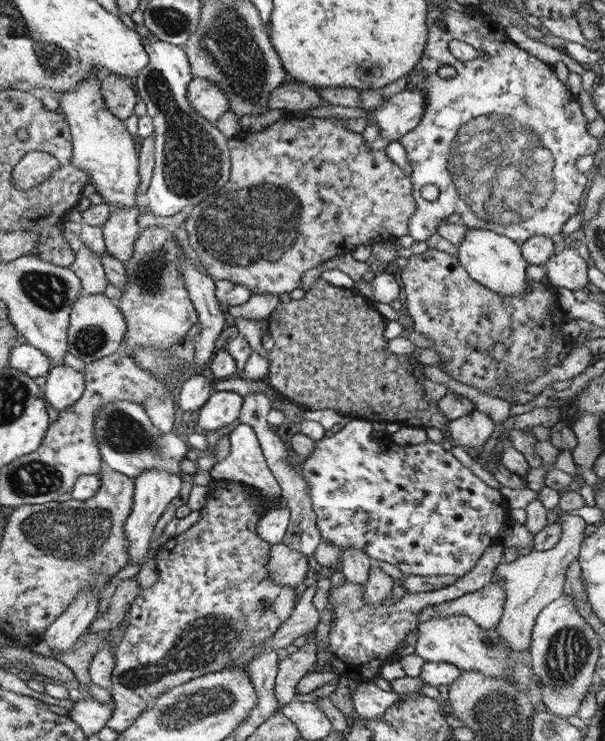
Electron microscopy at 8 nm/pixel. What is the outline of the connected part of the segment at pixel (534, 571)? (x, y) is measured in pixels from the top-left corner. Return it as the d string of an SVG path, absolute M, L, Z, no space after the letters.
M558 506L548 509L548 511L560 514L560 522L562 522L560 541L550 550L532 551L527 556L520 556L510 564L503 561L497 567L492 580L495 582L496 577L500 577L506 596L504 613L496 628L496 633L500 638L506 640L506 644L510 644L510 648L514 652L525 652L531 647L531 635L536 618L547 604L554 602L562 595L566 571L572 562L577 561L585 536L587 525L581 516L568 514Z

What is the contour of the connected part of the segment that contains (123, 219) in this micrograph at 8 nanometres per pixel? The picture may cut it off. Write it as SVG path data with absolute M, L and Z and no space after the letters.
M139 207L111 208L106 223L101 226L105 238L105 252L126 262L134 251L134 241L138 238L140 217Z

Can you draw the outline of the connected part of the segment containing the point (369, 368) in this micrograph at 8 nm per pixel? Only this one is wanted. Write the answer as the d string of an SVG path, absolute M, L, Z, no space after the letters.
M319 277L314 284L305 292L305 295L301 299L294 299L290 303L278 303L272 316L269 320L269 334L274 339L274 349L268 352L269 371L266 374L266 380L276 391L280 391L283 396L294 402L305 404L309 410L326 410L326 408L332 408L340 414L348 416L350 419L364 419L370 423L373 422L400 422L406 427L422 427L432 426L432 428L439 428L443 432L443 436L451 441L450 433L448 432L448 422L451 420L440 411L438 408L439 401L430 402L424 399L426 394L424 388L420 382L416 382L416 376L412 374L412 366L410 366L410 358L408 355L392 354L388 350L388 339L384 337L384 328L387 320L378 312L371 300L361 294L356 288L345 289L343 287L334 288L331 283Z

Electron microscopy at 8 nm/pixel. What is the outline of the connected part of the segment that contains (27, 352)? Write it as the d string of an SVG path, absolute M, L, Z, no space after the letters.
M25 343L13 348L9 357L9 366L35 379L38 376L47 376L52 363L35 346Z

